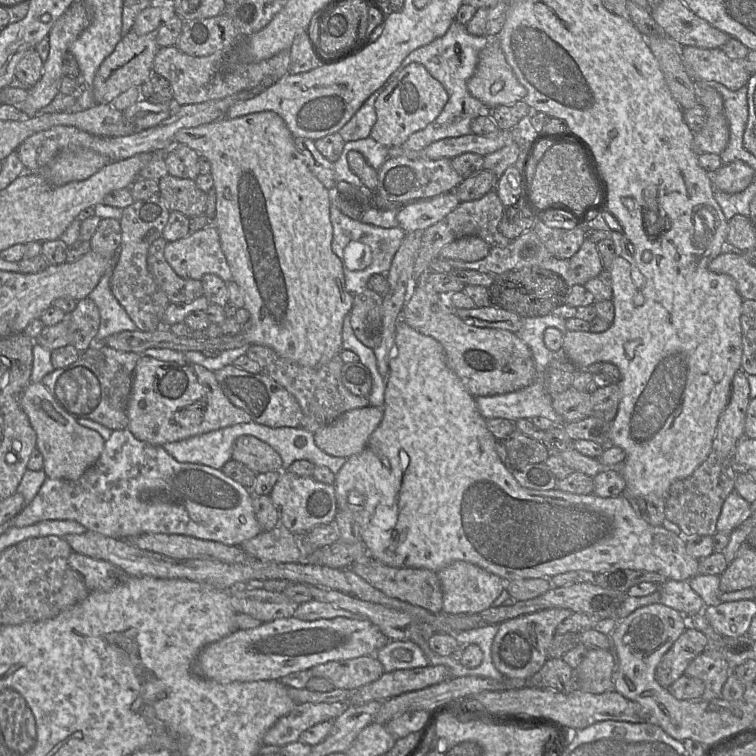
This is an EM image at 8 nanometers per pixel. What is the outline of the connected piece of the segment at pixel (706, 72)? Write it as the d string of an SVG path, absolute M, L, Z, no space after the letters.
M681 47L681 57L694 81L716 81L732 91L747 84L750 73L745 59L731 59L720 48Z

